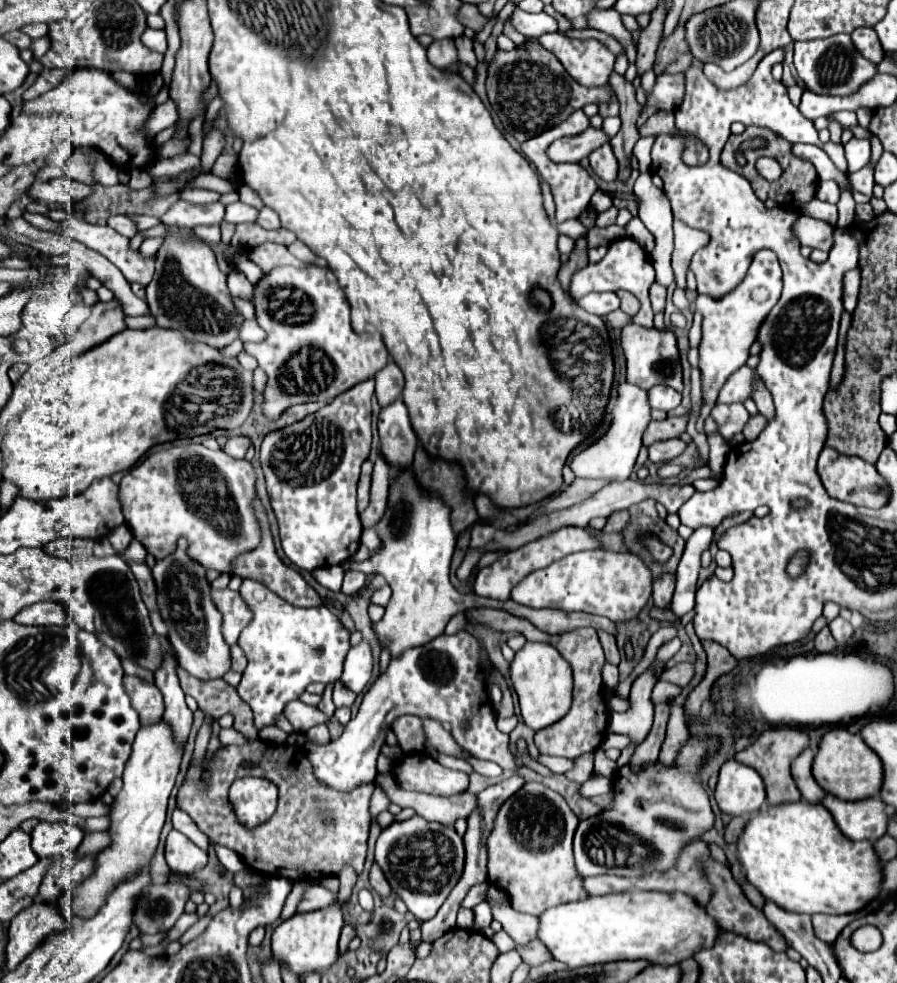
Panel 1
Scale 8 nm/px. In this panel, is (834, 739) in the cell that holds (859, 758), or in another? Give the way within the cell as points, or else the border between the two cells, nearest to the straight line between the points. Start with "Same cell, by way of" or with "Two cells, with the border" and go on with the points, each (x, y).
Same cell, by way of (847, 748)

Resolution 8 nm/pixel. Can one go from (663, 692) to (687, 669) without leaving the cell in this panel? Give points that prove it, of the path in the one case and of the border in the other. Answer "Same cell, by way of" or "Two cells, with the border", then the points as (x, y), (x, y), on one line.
Two cells, with the border (658, 681), (670, 682), (671, 684), (682, 687)

